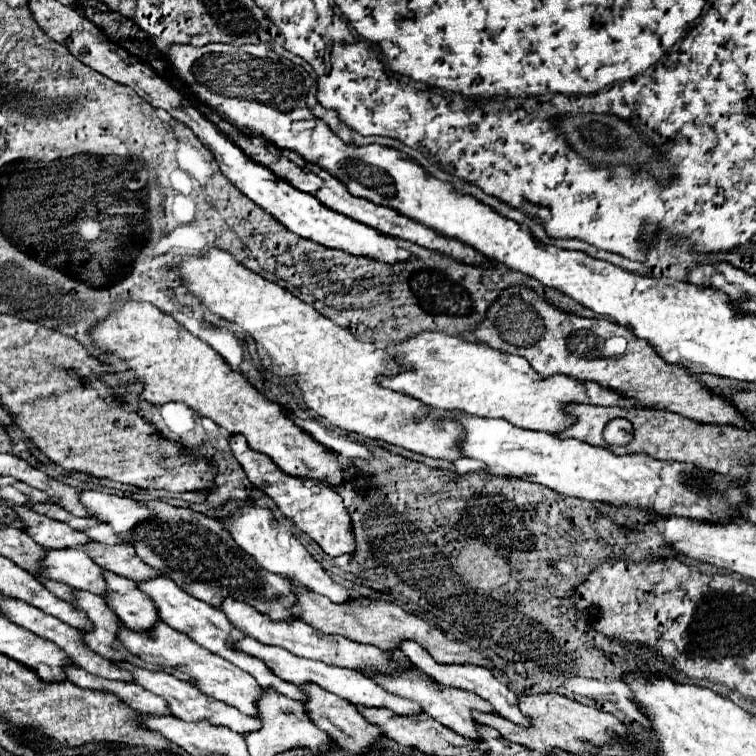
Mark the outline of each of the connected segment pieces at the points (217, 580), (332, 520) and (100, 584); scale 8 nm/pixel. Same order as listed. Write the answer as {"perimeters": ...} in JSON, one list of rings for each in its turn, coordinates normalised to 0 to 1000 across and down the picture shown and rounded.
{"perimeters":[[[[235,672],[233,688],[209,685],[198,688],[198,693],[188,690],[175,704],[175,709],[183,714],[169,720],[180,725],[180,733],[188,738],[188,743],[222,759],[251,788],[265,791],[286,804],[291,804],[299,788],[307,788],[312,794],[333,799],[341,810],[354,812],[360,820],[386,820],[384,812],[384,799],[389,796],[389,786],[384,783],[386,767],[344,751],[331,733],[315,725],[315,720],[299,704],[291,688],[275,685],[251,672]]],[[[307,574],[304,579],[304,595],[310,606],[317,611],[323,619],[328,635],[349,648],[370,672],[370,677],[389,690],[392,698],[405,704],[415,717],[423,720],[423,725],[437,733],[437,735],[450,735],[450,733],[466,733],[468,730],[468,709],[466,709],[466,696],[463,696],[463,683],[455,672],[452,659],[447,651],[423,638],[423,635],[410,635],[410,632],[394,632],[394,630],[381,630],[373,624],[352,601],[336,598],[328,593],[325,579],[320,574]]],[[[106,725],[58,728],[50,762],[66,765],[74,770],[85,770],[95,778],[116,780],[124,786],[140,783],[135,751],[130,746],[124,746]]]]}

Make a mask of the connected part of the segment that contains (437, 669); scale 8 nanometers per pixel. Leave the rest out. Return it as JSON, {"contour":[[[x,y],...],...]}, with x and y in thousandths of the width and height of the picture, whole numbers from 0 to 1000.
{"contour":[[[534,847],[534,849],[529,852],[529,860],[542,870],[542,876],[545,876],[550,884],[556,884],[558,889],[569,892],[577,902],[590,905],[590,907],[603,907],[603,910],[611,910],[611,913],[619,913],[619,915],[627,915],[627,918],[632,918],[635,923],[646,926],[646,929],[653,934],[653,939],[656,939],[664,950],[669,950],[669,952],[675,952],[675,955],[680,955],[680,958],[698,958],[696,947],[690,947],[688,939],[685,939],[683,918],[680,918],[672,907],[661,905],[661,902],[651,894],[651,886],[638,884],[638,881],[630,881],[630,878],[579,878],[579,876],[574,876],[574,870],[571,870],[556,852],[548,852],[545,847],[540,847],[540,849]]]}

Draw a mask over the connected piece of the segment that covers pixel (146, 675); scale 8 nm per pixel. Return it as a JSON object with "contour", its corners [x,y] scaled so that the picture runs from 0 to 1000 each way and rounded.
{"contour":[[[151,876],[156,878],[159,884],[167,884],[175,894],[177,894],[177,905],[220,923],[220,929],[225,931],[225,942],[233,947],[233,950],[241,950],[241,952],[267,952],[267,950],[275,950],[280,958],[286,960],[302,960],[304,966],[320,971],[320,968],[333,968],[333,966],[341,966],[344,963],[344,955],[339,950],[331,950],[320,942],[315,942],[312,937],[291,929],[291,926],[283,926],[280,921],[272,921],[267,918],[262,910],[257,910],[251,902],[243,902],[243,899],[235,899],[233,894],[225,894],[220,889],[201,889],[201,886],[193,886],[193,884],[185,884],[185,881],[177,881],[172,876]]]}

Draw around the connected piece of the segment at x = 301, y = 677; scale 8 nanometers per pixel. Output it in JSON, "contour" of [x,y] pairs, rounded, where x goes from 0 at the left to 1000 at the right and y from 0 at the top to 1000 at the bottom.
{"contour":[[[320,844],[315,847],[315,852],[304,852],[307,857],[315,857],[317,862],[325,862],[331,868],[341,868],[368,897],[378,899],[378,902],[386,902],[386,905],[405,905],[405,902],[415,902],[421,907],[426,907],[429,913],[444,918],[444,921],[452,921],[455,926],[466,929],[466,931],[479,931],[479,934],[492,934],[492,937],[516,937],[519,942],[524,944],[553,944],[558,942],[558,937],[550,931],[550,929],[542,929],[537,923],[529,923],[529,921],[521,921],[511,913],[505,913],[500,905],[495,905],[489,897],[484,897],[481,892],[476,889],[468,889],[468,886],[458,886],[458,884],[447,884],[447,881],[434,881],[429,876],[421,876],[421,873],[407,873],[407,870],[394,870],[389,868],[386,862],[378,862],[376,857],[362,857],[362,854],[352,854],[352,852],[344,852],[341,847],[333,847],[333,844]]]}

